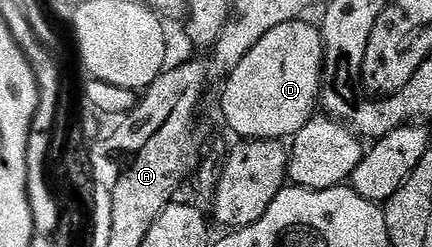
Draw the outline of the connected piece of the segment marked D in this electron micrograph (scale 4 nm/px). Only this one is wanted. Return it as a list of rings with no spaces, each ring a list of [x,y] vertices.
[[[299,20],[280,24],[279,27],[272,29],[266,36],[247,55],[240,60],[240,64],[228,74],[225,79],[226,87],[222,90],[222,114],[226,117],[226,122],[230,125],[230,130],[234,134],[239,134],[242,140],[290,140],[295,134],[300,132],[300,128],[304,128],[304,124],[308,124],[311,118],[315,117],[316,111],[320,106],[320,95],[322,92],[322,68],[324,65],[324,51],[322,48],[322,31],[317,25],[314,26],[309,20]]]

